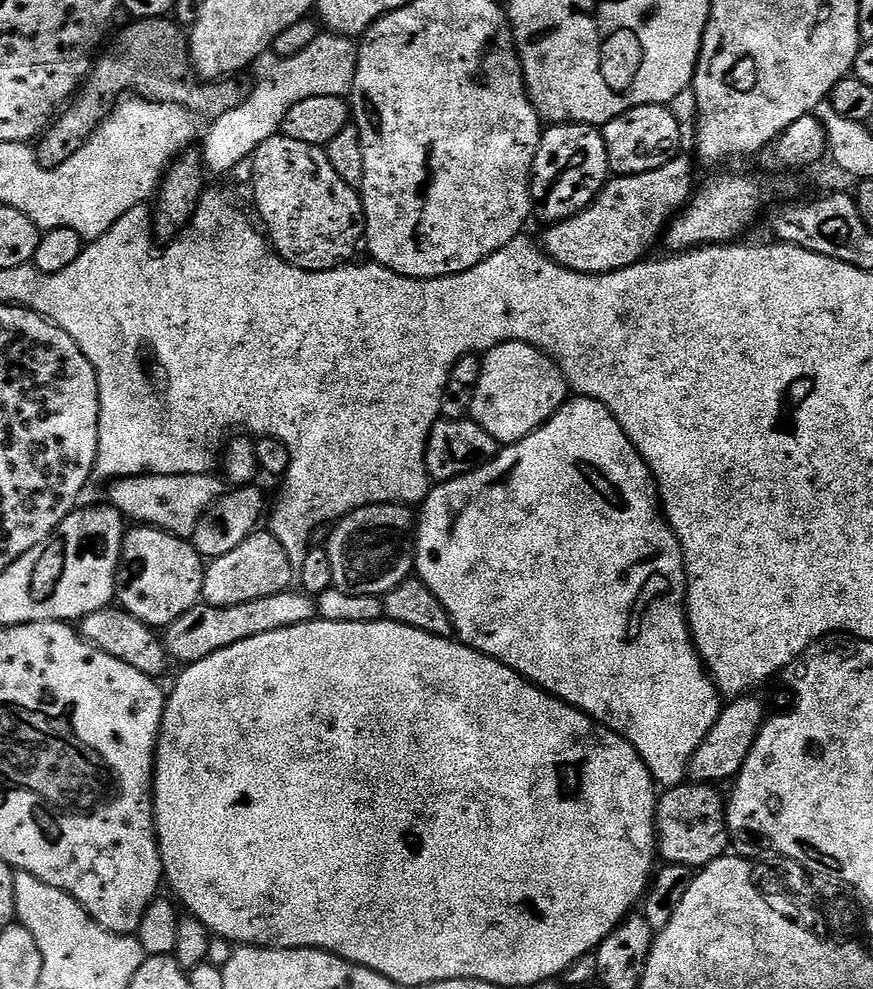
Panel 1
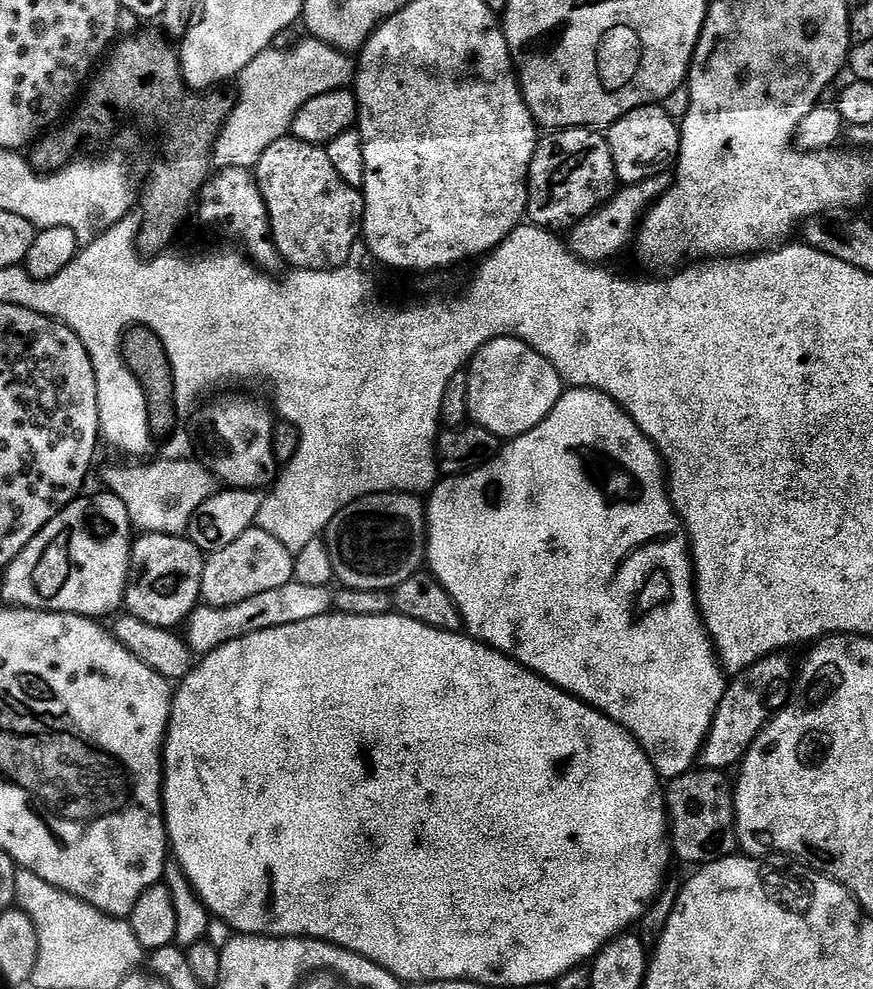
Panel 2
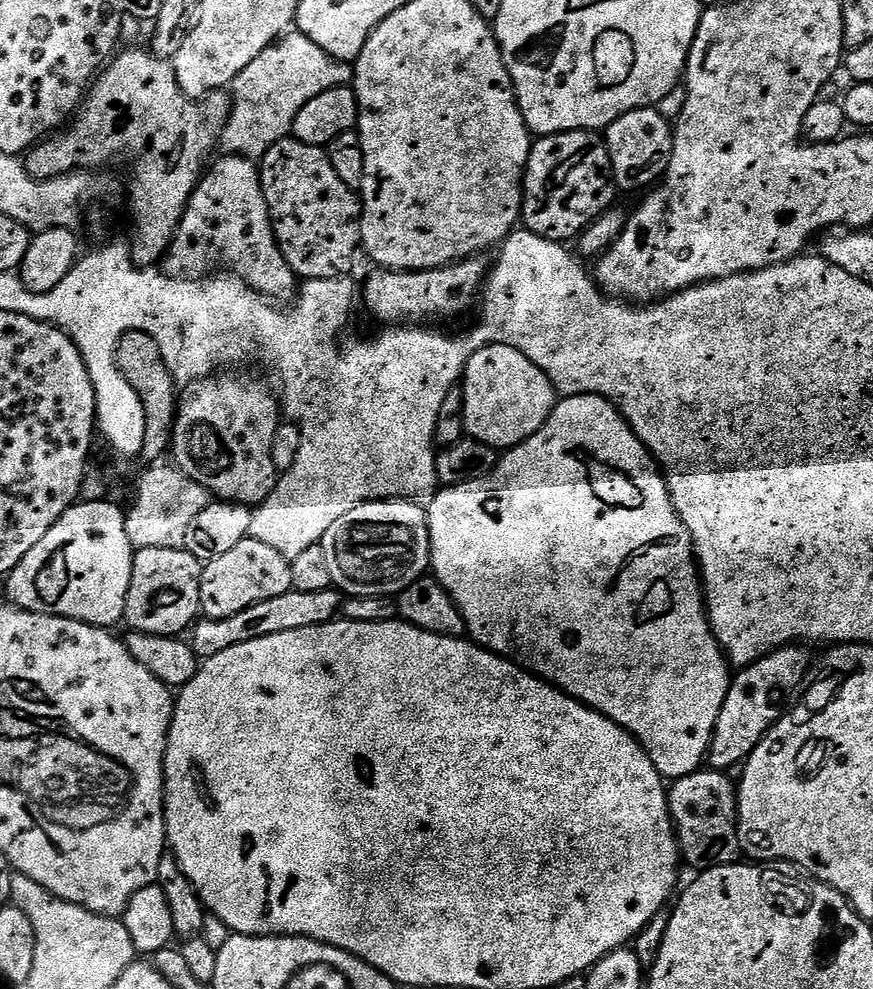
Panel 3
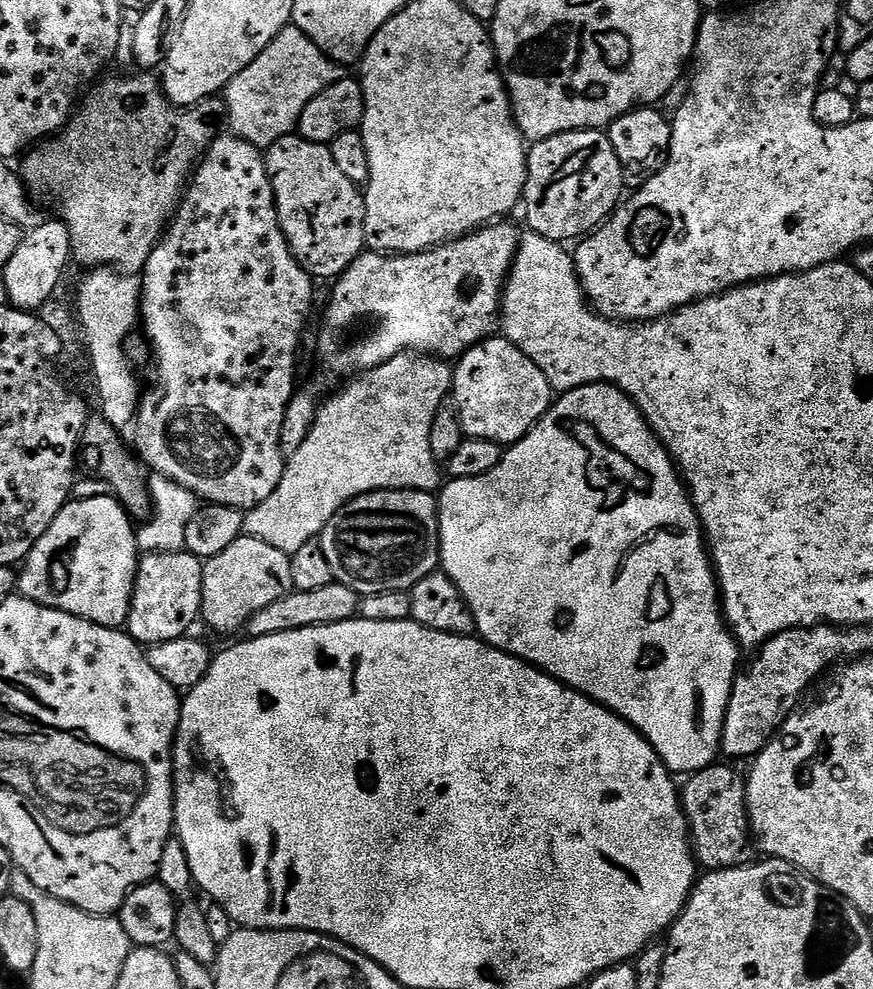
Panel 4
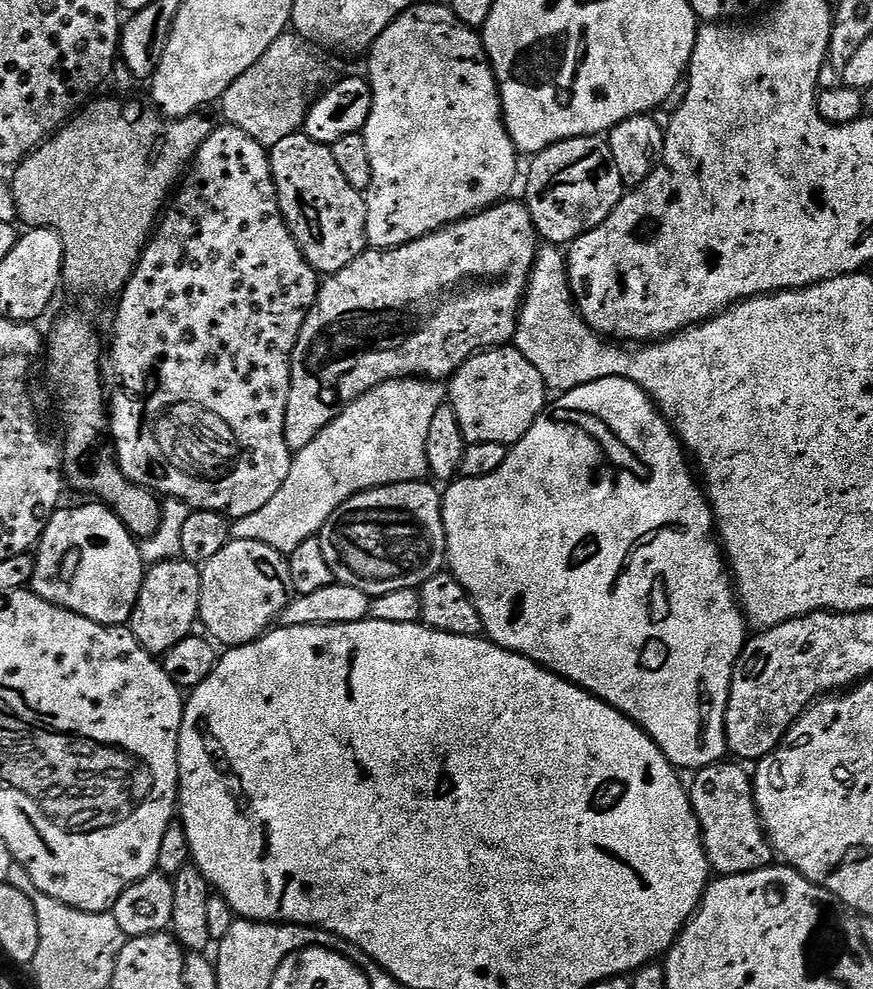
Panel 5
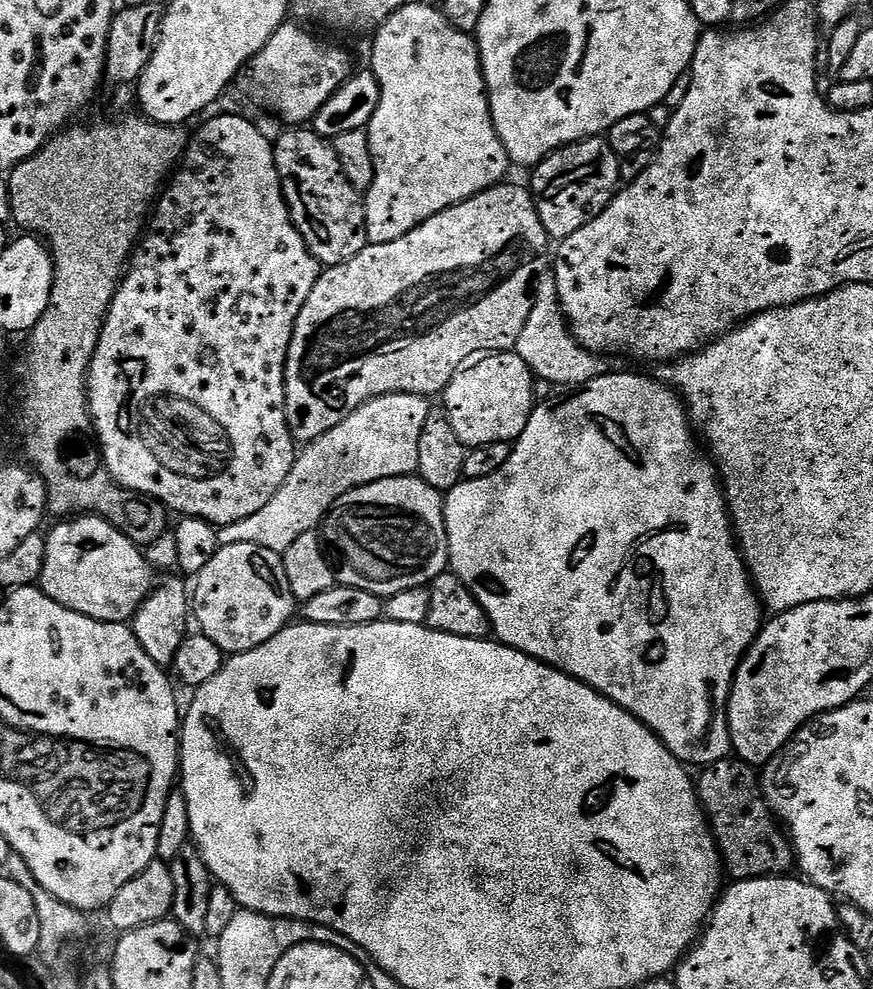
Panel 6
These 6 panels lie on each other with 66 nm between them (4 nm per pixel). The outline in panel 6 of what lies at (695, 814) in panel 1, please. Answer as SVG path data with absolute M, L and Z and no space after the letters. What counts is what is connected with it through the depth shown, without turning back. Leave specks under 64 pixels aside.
M725 758L707 765L698 776L698 795L710 821L723 867L733 881L759 876L782 876L793 871L794 853L789 833L764 799L761 777L753 765Z

